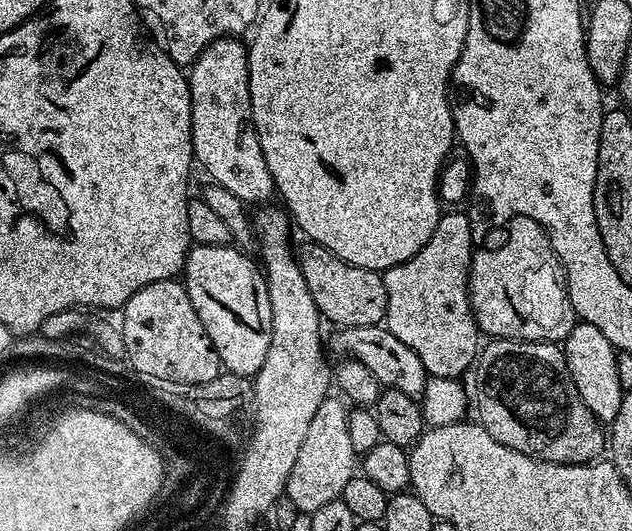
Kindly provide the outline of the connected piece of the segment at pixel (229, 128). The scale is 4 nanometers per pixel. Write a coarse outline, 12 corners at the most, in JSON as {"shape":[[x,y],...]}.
{"shape":[[247,49],[190,65],[191,141],[245,205],[276,190],[251,117]]}

